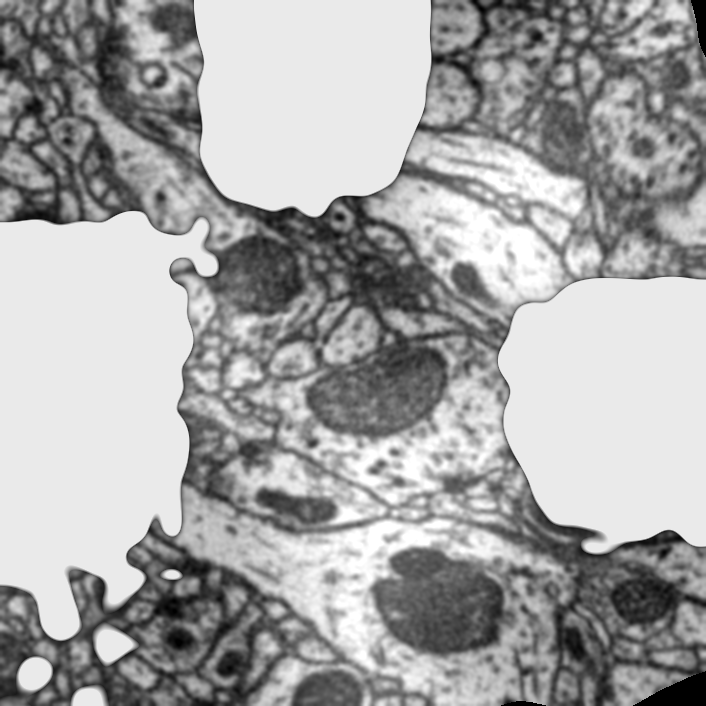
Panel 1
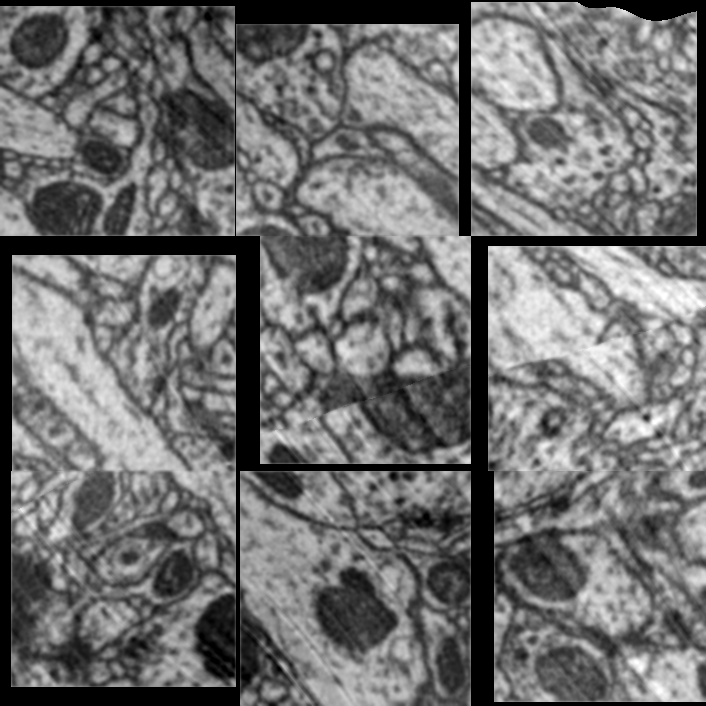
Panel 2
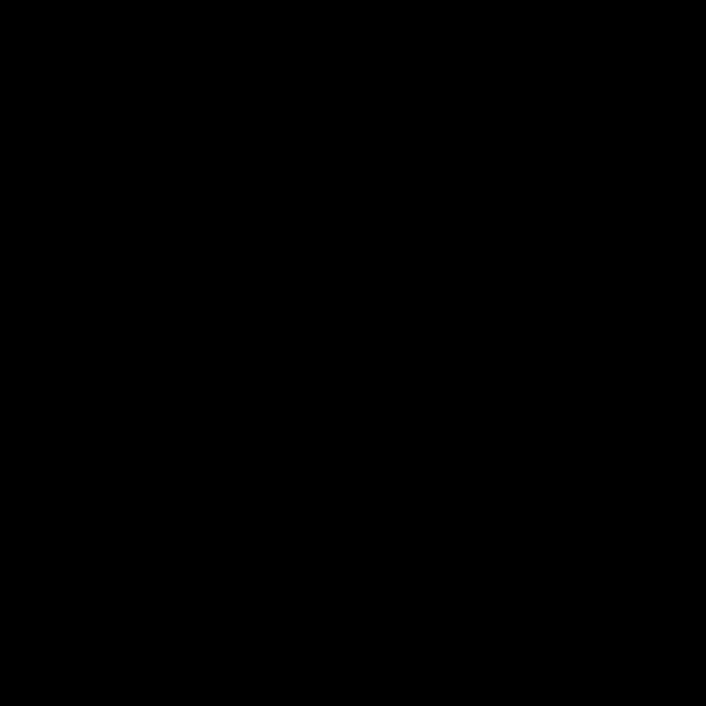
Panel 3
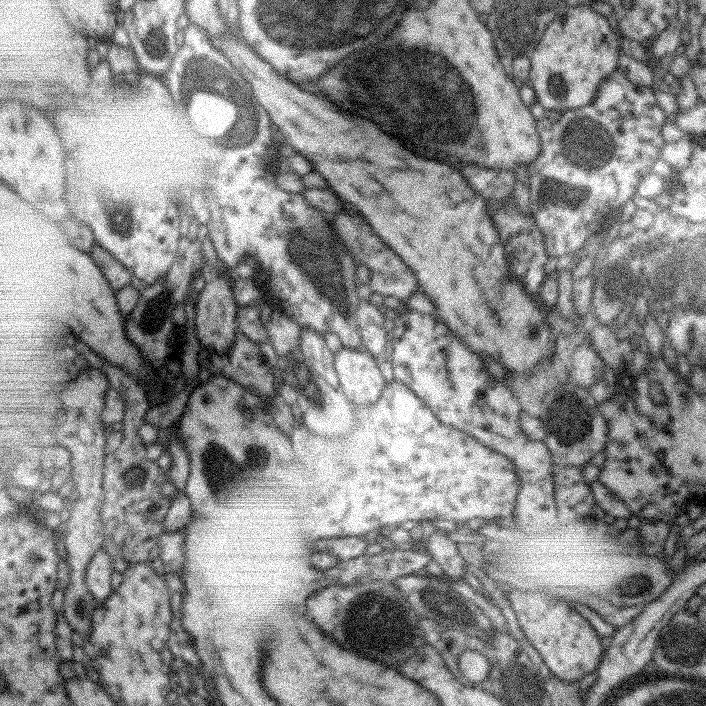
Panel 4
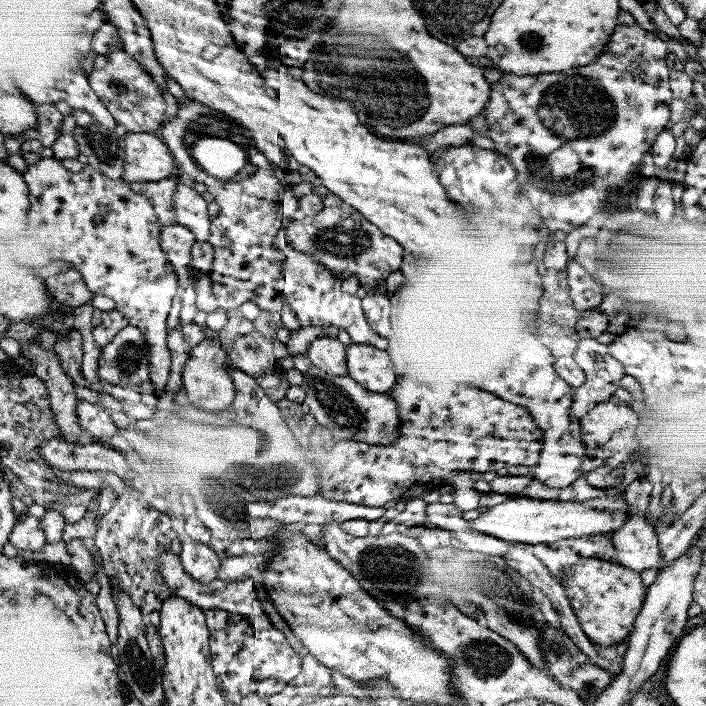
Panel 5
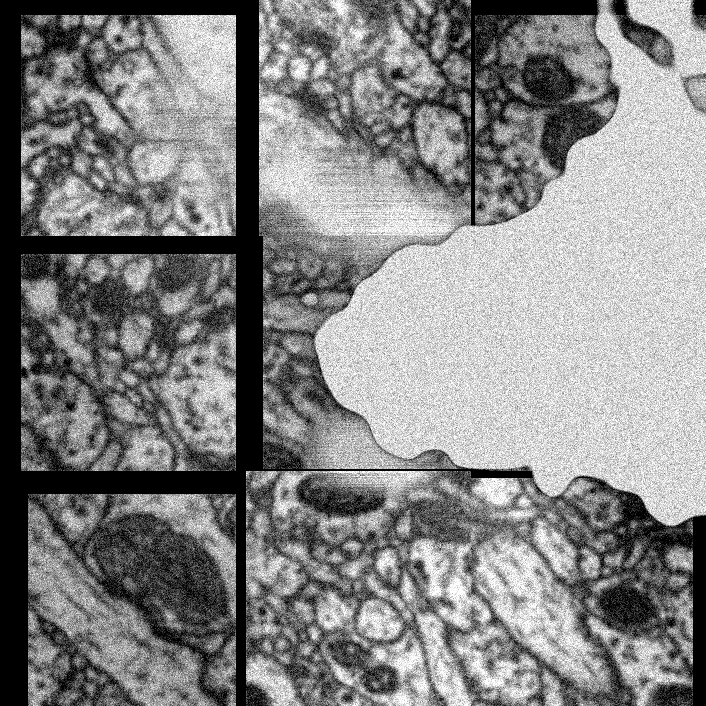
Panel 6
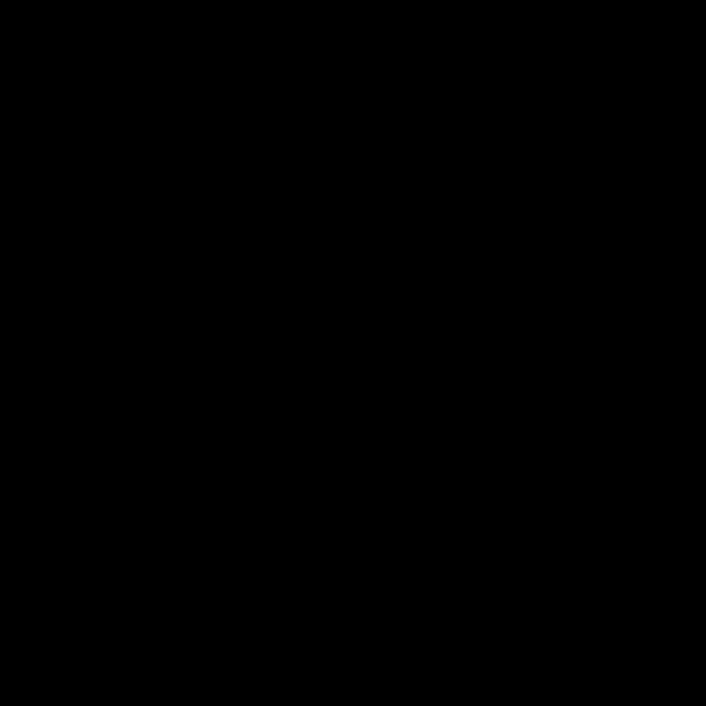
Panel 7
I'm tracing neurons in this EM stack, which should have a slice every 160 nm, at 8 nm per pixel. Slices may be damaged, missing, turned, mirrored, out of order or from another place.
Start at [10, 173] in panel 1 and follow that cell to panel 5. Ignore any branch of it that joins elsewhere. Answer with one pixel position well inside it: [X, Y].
[148, 160]

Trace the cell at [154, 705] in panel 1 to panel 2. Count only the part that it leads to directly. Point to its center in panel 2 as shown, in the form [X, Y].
[105, 621]

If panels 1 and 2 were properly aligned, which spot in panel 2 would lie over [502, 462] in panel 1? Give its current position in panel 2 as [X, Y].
[500, 504]

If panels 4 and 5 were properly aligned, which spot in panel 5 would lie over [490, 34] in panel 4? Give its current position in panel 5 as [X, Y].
[431, 14]

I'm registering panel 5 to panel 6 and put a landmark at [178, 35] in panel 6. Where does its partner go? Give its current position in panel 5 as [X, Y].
[163, 50]

